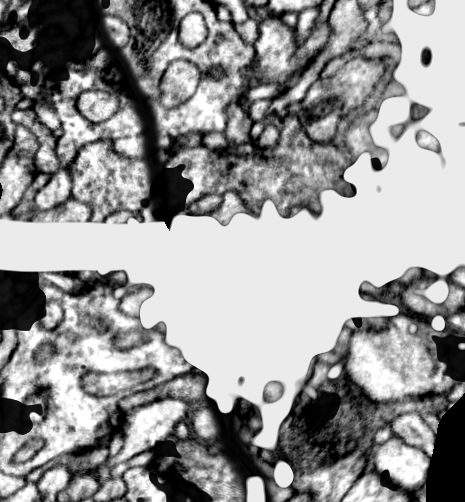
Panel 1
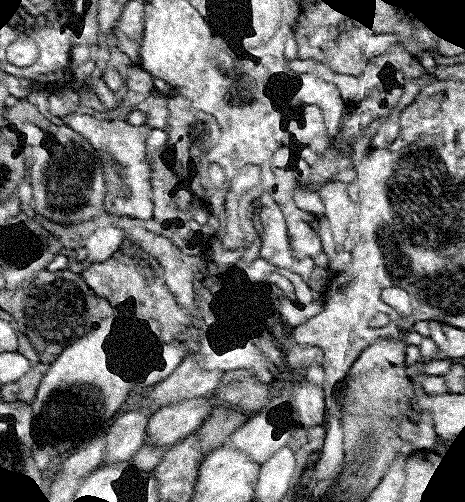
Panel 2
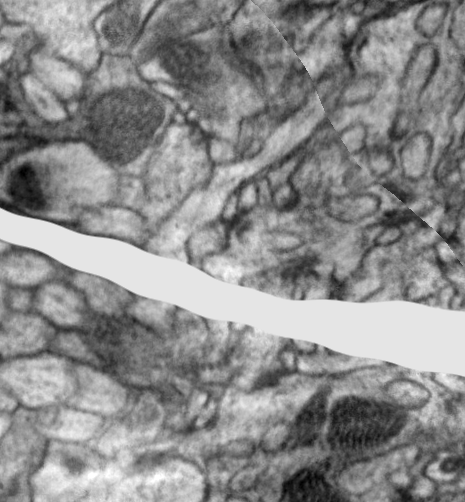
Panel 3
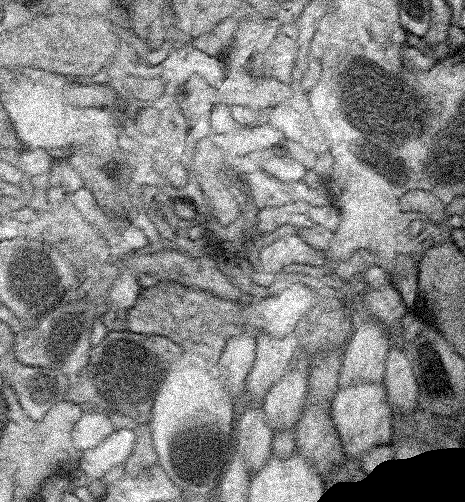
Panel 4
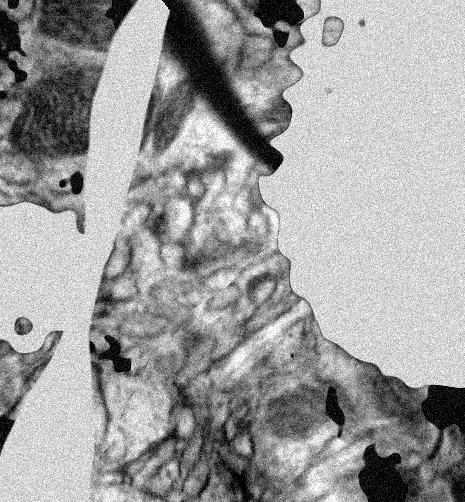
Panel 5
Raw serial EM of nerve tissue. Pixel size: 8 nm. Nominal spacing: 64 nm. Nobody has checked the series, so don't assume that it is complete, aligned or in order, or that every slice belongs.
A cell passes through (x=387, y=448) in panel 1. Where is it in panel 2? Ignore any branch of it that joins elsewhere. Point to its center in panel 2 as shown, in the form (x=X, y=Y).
(x=0, y=335)

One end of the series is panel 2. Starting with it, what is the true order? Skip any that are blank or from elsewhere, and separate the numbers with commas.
2, 4, 5, 3, 1

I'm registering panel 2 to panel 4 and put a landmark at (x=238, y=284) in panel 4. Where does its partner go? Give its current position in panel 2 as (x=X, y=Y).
(x=199, y=305)

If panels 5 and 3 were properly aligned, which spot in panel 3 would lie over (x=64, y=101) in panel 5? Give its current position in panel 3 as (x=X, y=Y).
(x=353, y=441)

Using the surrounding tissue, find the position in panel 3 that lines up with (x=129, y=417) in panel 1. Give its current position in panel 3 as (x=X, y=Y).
(x=341, y=53)

